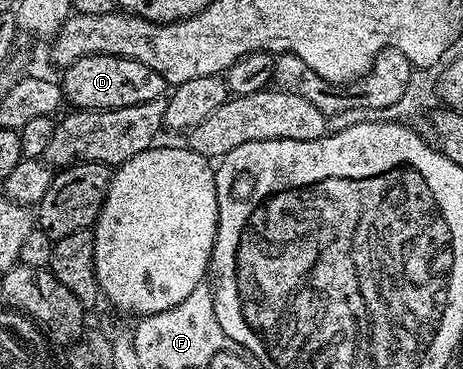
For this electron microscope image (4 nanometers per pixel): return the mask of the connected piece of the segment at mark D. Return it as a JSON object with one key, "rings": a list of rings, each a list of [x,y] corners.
{"rings":[[[90,53],[67,66],[63,73],[64,78],[59,78],[58,84],[65,102],[73,110],[130,107],[150,103],[150,99],[164,97],[166,93],[166,82],[158,71],[150,71],[146,63],[109,53]]]}

